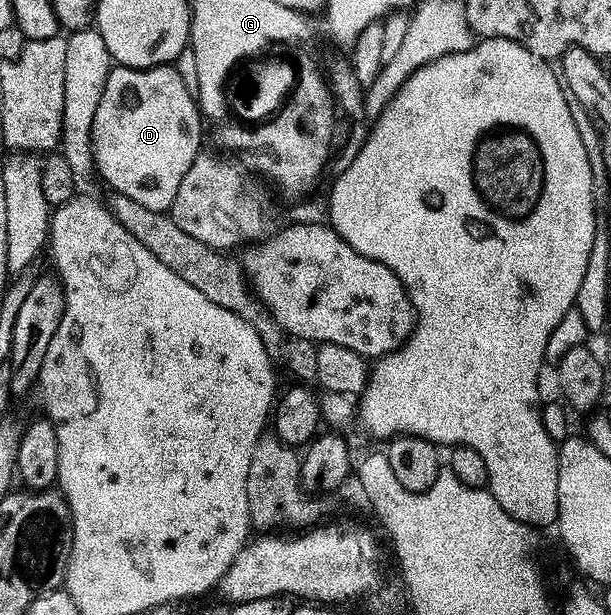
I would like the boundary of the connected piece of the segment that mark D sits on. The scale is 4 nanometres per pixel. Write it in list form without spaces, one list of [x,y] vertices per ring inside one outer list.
[[[116,65],[105,80],[105,92],[101,92],[101,104],[93,116],[91,129],[91,156],[94,169],[108,182],[110,189],[137,200],[147,209],[170,211],[173,196],[189,164],[201,153],[203,122],[198,101],[185,90],[184,81],[174,65],[155,66],[148,70]]]

